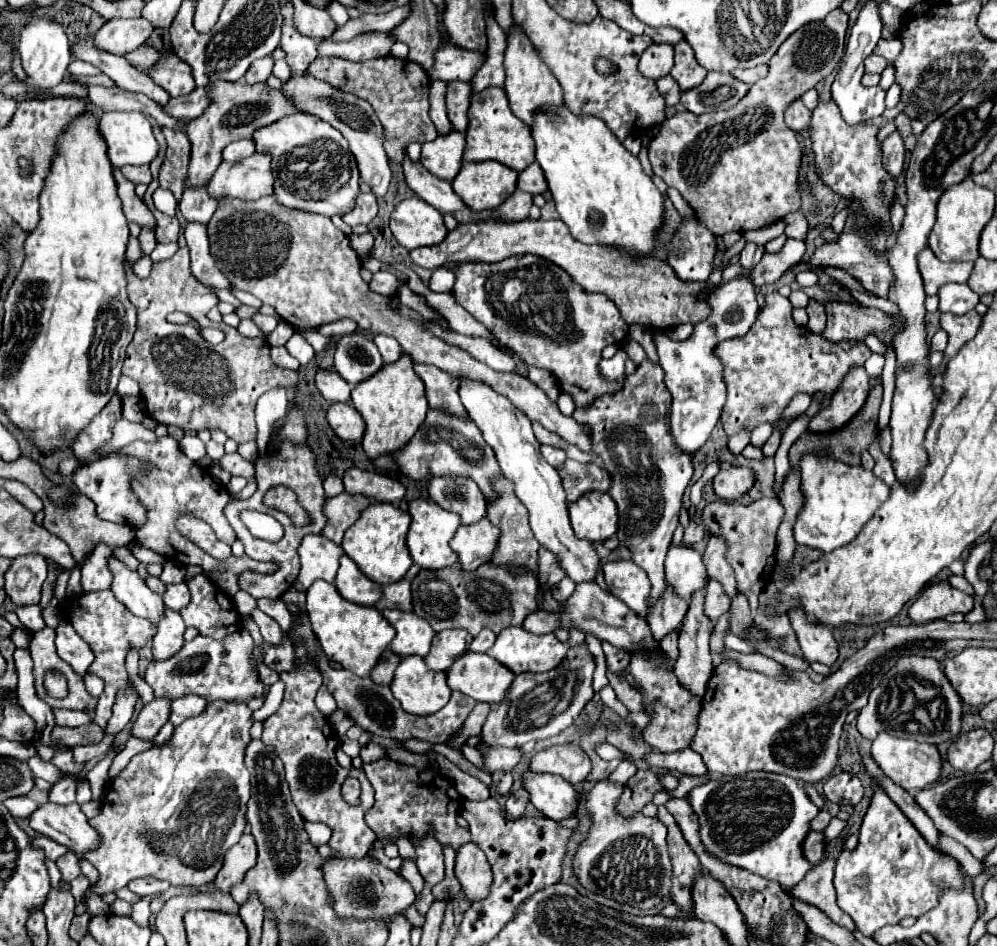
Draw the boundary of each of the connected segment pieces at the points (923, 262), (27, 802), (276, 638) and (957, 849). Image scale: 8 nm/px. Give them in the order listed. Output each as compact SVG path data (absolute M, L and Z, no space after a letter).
M927 247L919 253L919 271L923 277L925 293L937 295L939 287L945 283L967 283L973 263L943 263Z
M13 797L13 799L3 801L3 805L9 809L9 813L13 817L21 817L21 819L23 817L29 817L37 809L35 801L31 801L29 797Z
M259 609L251 611L251 617L253 617L253 621L259 625L261 635L263 635L263 639L265 639L267 643L279 643L279 641L281 641L281 629L279 629L279 625L277 625L271 617L267 617L267 615L265 615L263 611L259 611Z
M941 835L939 845L941 845L941 849L949 851L951 855L955 855L955 859L957 859L959 865L961 865L961 869L963 869L967 875L977 877L977 875L981 873L981 861L975 859L975 857L969 853L969 849L965 849L961 843L957 843L955 839L951 839L951 837L947 837L947 835Z

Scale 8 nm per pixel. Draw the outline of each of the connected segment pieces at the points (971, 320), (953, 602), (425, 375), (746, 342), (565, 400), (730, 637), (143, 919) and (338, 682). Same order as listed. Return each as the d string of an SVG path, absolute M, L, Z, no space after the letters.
M969 311L965 315L953 315L953 313L941 313L941 327L947 331L949 335L949 343L947 349L943 351L943 363L939 367L935 367L935 371L931 373L931 377L941 377L941 373L947 367L947 361L969 341L975 337L977 329L981 325L981 315L977 311Z
M933 583L911 605L909 617L913 619L913 623L929 623L945 619L949 613L967 615L971 609L973 609L971 595L953 589L949 583Z
M415 363L415 373L425 383L427 399L429 399L431 407L451 409L453 413L459 413L461 417L467 417L467 413L463 409L463 403L459 401L455 377L451 377L449 373L441 371L435 365L421 365L421 363Z
M777 291L769 293L767 305L759 311L757 321L747 335L715 345L715 355L723 365L723 379L727 385L727 401L721 411L721 423L727 437L741 431L751 433L763 423L785 433L791 421L783 421L783 411L795 395L833 395L849 369L863 365L869 359L865 343L843 341L843 345L831 345L809 329L797 327L791 309L793 305L787 297Z
M565 391L559 393L559 397L557 397L557 406L561 409L561 413L566 416L572 416L576 408L573 397L569 397Z
M732 632L727 633L724 639L725 647L741 653L754 653L755 650L750 647L742 638L736 636Z
M147 895L147 897L141 897L137 903L131 905L131 917L135 919L137 925L143 925L143 927L149 925L149 915L151 915L149 905L151 905L151 901L153 901L155 897L157 897L157 895Z
M303 617L303 637L307 637L307 641L311 641L311 647L315 649L315 657L319 657L319 669L323 669L323 681L327 683L331 695L335 697L337 707L341 711L345 711L359 727L367 729L369 733L383 735L383 737L393 737L397 741L419 739L419 741L429 741L429 743L449 743L449 739L457 731L461 731L467 715L475 707L475 699L465 695L465 703L463 703L463 693L453 691L449 703L439 713L433 713L431 717L411 717L407 711L401 709L399 701L393 697L389 687L375 685L369 677L357 677L347 669L331 669L329 661L323 657L323 651L317 645L315 635L311 633L311 625L309 625L307 617Z

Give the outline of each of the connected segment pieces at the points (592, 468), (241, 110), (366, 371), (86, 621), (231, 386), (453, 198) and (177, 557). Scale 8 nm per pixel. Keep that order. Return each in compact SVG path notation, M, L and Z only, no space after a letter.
M567 457L557 471L563 481L563 489L567 493L567 505L577 501L581 495L589 491L607 493L611 489L611 475L595 461L579 463Z
M213 81L207 85L209 105L197 119L187 125L187 137L191 141L191 163L189 163L189 179L185 187L205 185L215 169L219 167L221 151L237 139L251 137L257 129L271 125L273 121L295 113L287 101L283 101L283 93L279 89L271 89L269 85L245 85L241 81Z
M361 333L345 335L339 339L335 349L335 369L349 383L357 385L383 367L383 359L373 341Z
M109 589L107 591L91 591L91 593L77 595L77 597L67 597L61 605L61 613L63 613L63 617L67 615L67 621L71 621L77 635L95 653L95 661L89 665L87 673L103 679L105 689L99 695L93 721L99 727L105 727L111 717L111 709L113 709L117 693L121 689L129 687L129 673L125 669L127 653L129 653L129 649L141 649L149 639L153 639L155 625L151 625L151 621L147 621L147 619L135 617L121 601L115 601L115 597Z
M181 247L171 259L155 263L149 279L139 279L127 265L127 293L137 307L139 325L127 347L123 375L141 385L149 417L163 425L181 427L183 431L217 427L237 443L255 439L257 399L279 385L295 389L297 373L281 369L271 361L265 339L243 337L225 323L217 325L225 331L225 341L217 347L205 343L193 325L167 323L167 313L181 311L195 323L215 327L215 323L207 319L207 311L219 301L191 275L189 249Z
M405 151L405 157L403 157L401 167L403 167L403 175L405 175L407 185L409 185L423 201L429 201L429 205L433 205L437 211L441 211L441 213L445 215L445 213L455 213L455 211L461 211L461 209L463 209L463 201L461 201L459 195L453 191L451 183L449 183L449 181L443 181L443 179L439 179L439 177L435 177L435 175L429 173L421 163L411 161L411 159L407 157L407 151Z
M159 437L155 443L135 441L127 447L123 447L121 453L127 453L141 461L149 461L149 469L151 469L149 473L139 475L137 481L131 481L131 489L137 489L138 498L147 507L147 521L135 529L135 533L137 533L135 538L143 546L163 555L167 561L173 561L179 565L201 565L203 571L211 573L215 577L215 583L231 597L239 591L239 574L243 571L273 573L277 569L275 563L261 563L261 561L253 561L249 557L231 556L225 560L217 560L215 557L207 555L193 541L189 541L187 537L183 537L177 531L177 527L175 527L177 517L181 514L195 515L212 527L220 541L231 545L237 539L224 515L224 508L229 501L227 489L221 483L213 481L203 467L199 467L191 459L187 459L179 451L179 443L173 437Z

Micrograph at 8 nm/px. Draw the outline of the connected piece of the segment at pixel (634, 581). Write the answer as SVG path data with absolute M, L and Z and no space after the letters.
M613 561L603 565L607 591L621 601L625 601L635 613L645 615L647 599L651 593L651 583L647 573L639 569L633 561Z

